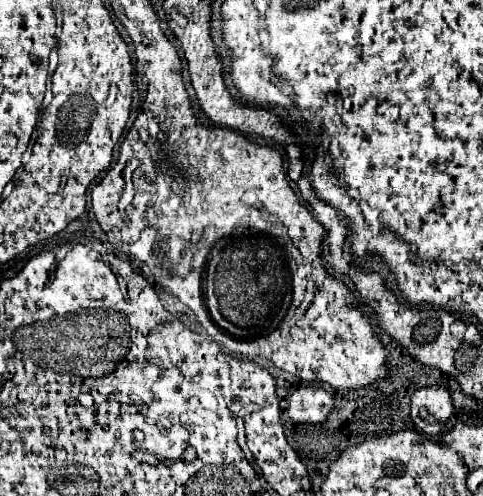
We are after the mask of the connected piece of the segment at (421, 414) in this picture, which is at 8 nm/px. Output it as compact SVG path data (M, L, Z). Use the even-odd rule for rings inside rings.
M425 386L411 396L411 418L419 430L429 436L441 434L443 424L453 416L451 390L445 386Z

